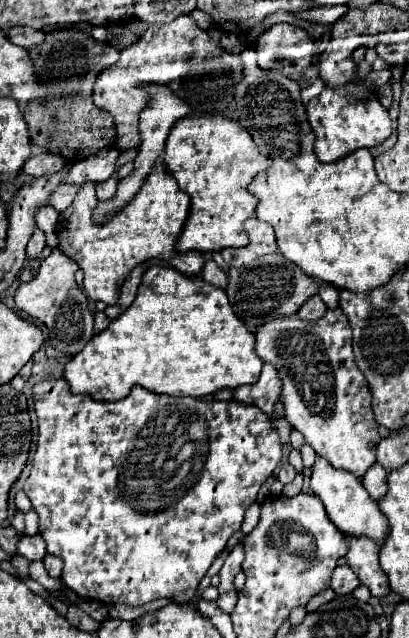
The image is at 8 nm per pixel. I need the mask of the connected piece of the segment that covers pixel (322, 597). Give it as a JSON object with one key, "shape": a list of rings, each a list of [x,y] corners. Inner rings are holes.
{"shape":[[[324,590],[324,592],[318,592],[308,604],[306,604],[306,610],[310,612],[310,610],[316,610],[316,608],[320,608],[320,606],[324,606],[324,604],[328,604],[332,598],[334,598],[336,594],[334,594],[334,590]]]}

